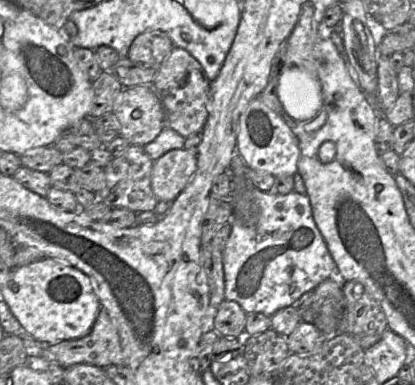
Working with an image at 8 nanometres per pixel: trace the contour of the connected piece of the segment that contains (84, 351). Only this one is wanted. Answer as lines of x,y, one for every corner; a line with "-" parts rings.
100,308
89,334
79,339
50,344
45,347
41,357
46,361
58,362
64,368
74,364
91,364
100,368
105,368
109,365
125,365
117,329
104,308

